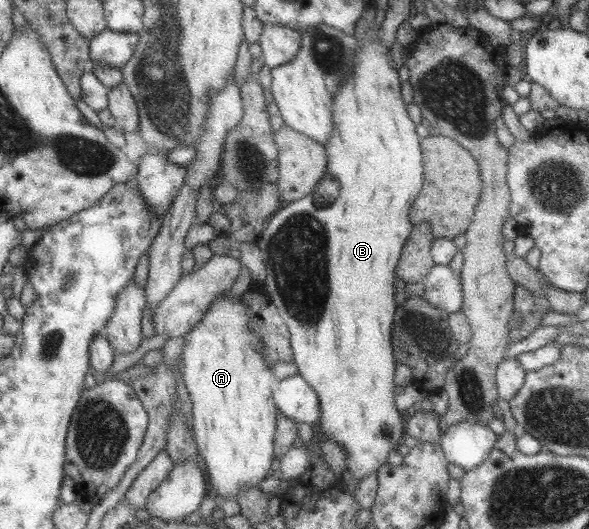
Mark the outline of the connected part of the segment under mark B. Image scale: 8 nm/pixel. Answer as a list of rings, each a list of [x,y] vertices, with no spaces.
[[[378,33],[374,36],[364,36],[358,42],[358,52],[356,52],[356,62],[352,66],[352,72],[340,82],[340,86],[334,92],[332,98],[332,108],[330,108],[331,130],[324,149],[327,155],[325,175],[312,188],[312,191],[297,199],[296,201],[281,204],[280,208],[265,222],[264,229],[256,239],[256,244],[260,248],[262,261],[267,269],[267,277],[264,277],[262,285],[266,287],[268,299],[271,307],[276,309],[279,317],[286,325],[289,332],[291,351],[293,352],[293,362],[297,368],[297,374],[304,378],[304,381],[312,387],[318,397],[320,407],[320,417],[315,432],[323,440],[335,441],[343,445],[347,452],[346,471],[357,480],[374,475],[384,464],[387,464],[387,457],[391,451],[396,450],[396,446],[402,443],[404,437],[404,419],[406,415],[395,409],[393,374],[395,371],[394,355],[392,355],[392,345],[390,345],[390,330],[392,329],[392,319],[396,303],[393,298],[392,283],[394,283],[394,268],[398,263],[402,247],[408,234],[413,228],[413,223],[409,220],[409,211],[422,187],[422,153],[419,146],[421,137],[416,134],[415,124],[409,119],[406,105],[402,102],[400,95],[400,81],[398,72],[390,62],[388,56],[388,46],[380,44]]]

